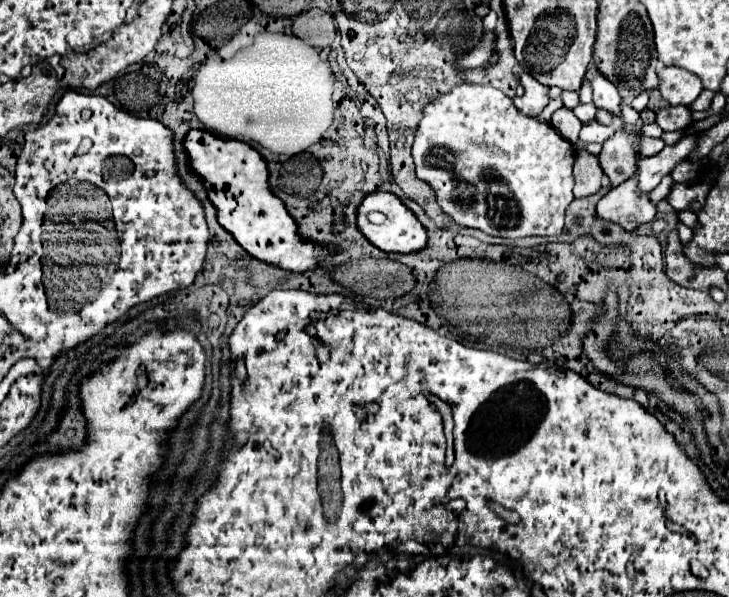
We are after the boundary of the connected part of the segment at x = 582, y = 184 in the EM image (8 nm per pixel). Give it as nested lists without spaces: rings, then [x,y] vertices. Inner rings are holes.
[[[578,150],[574,156],[573,175],[575,198],[590,196],[602,188],[603,171],[594,154]]]

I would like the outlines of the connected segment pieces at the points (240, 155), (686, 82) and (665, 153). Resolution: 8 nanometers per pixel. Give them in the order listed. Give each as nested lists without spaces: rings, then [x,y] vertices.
[[[190,130],[184,136],[184,150],[188,154],[190,170],[200,176],[208,188],[208,200],[216,208],[218,224],[222,224],[252,258],[276,264],[290,272],[306,272],[334,252],[332,246],[304,242],[298,236],[294,218],[286,212],[282,200],[268,188],[266,162],[254,148],[240,140],[218,138],[206,130]]]
[[[676,66],[662,68],[658,76],[660,76],[660,94],[670,104],[690,106],[704,90],[698,76]]]
[[[698,134],[692,136],[682,136],[676,144],[666,146],[660,154],[650,156],[650,158],[640,158],[638,160],[638,170],[636,170],[636,178],[638,178],[638,192],[648,194],[652,192],[660,180],[672,172],[672,168],[682,162],[688,160],[690,150],[696,144]]]

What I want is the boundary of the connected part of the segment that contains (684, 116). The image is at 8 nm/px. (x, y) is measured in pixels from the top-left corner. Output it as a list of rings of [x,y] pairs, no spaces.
[[[668,106],[656,114],[656,124],[664,132],[674,132],[674,130],[684,130],[690,126],[690,108],[682,106]]]

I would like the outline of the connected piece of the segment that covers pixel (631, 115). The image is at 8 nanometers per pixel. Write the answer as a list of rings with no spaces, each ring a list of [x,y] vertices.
[[[624,101],[621,102],[622,120],[627,125],[636,126],[640,121],[640,114]]]

